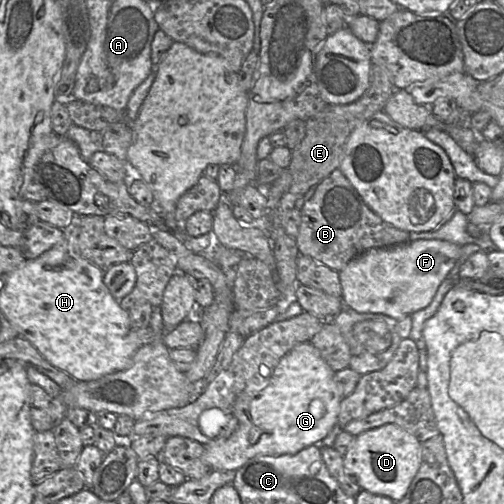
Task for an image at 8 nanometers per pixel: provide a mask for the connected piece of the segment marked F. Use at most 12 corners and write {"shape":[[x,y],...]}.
{"shape":[[460,246],[369,249],[339,272],[342,300],[399,321],[430,305]]}

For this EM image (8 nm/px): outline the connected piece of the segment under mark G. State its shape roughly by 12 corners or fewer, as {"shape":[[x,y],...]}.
{"shape":[[311,341],[242,392],[212,470],[294,455],[338,424],[345,398]]}

